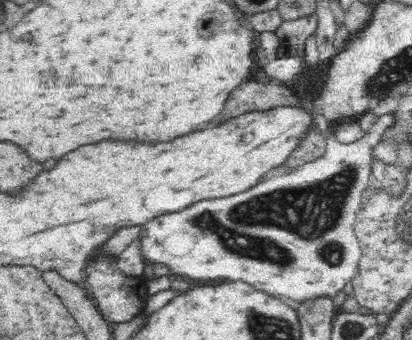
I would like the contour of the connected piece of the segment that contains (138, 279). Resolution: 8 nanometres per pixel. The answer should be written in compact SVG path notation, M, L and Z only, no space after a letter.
M101 257L91 259L84 269L84 279L93 290L93 297L100 314L112 324L120 324L133 319L137 313L143 312L150 297L147 280L141 276L127 276L117 267L117 258Z

